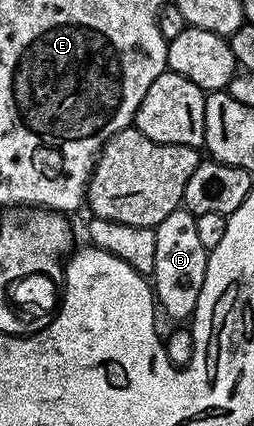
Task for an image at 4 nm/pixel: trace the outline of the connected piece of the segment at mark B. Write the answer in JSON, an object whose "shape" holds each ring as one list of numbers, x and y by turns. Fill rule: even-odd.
{"shape":[[180,208,169,212,169,216,165,216,165,220,161,220,161,224,157,224,153,229,157,245,150,277,153,279,153,294,157,299,158,309,162,313,164,310,171,318,190,319,197,308,197,296,201,296,201,284,205,284,209,253,199,239,197,217]]}

